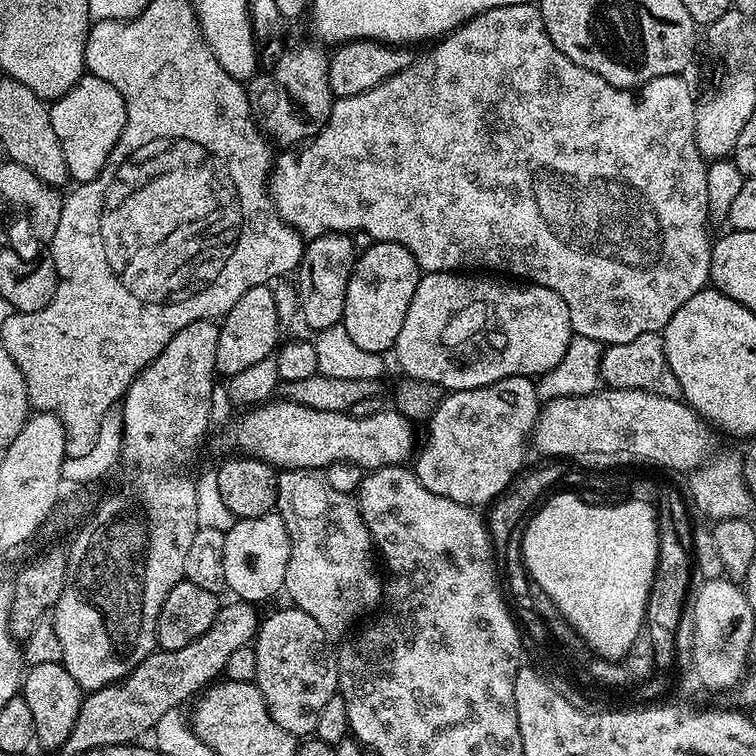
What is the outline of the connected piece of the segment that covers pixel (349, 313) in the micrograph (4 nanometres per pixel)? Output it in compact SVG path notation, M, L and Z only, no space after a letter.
M377 240L357 255L356 265L350 274L350 286L346 286L342 321L355 345L381 354L387 353L387 348L388 351L395 349L398 330L402 330L402 322L406 322L406 310L410 310L421 275L414 254L410 254L406 246L389 240Z

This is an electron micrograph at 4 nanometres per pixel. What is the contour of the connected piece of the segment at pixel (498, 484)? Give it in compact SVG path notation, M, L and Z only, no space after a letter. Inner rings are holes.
M527 376L502 378L490 386L461 392L449 391L444 400L426 421L428 433L423 433L422 443L414 456L414 471L418 482L450 502L469 506L491 505L500 496L520 470L525 467L524 455L530 452L529 441L536 429L542 401L536 392L536 385Z

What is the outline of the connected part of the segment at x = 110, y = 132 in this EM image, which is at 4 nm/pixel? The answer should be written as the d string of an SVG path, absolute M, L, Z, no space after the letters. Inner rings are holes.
M86 74L59 100L51 105L54 134L62 142L62 154L66 154L68 175L76 184L85 184L106 166L114 146L120 141L126 126L126 102L110 82Z

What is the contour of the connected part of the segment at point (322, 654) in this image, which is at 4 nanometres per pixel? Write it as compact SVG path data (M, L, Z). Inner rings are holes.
M287 606L265 615L256 629L254 647L258 658L255 686L270 710L270 718L292 736L308 738L318 726L322 706L337 695L340 679L330 637L301 608Z

